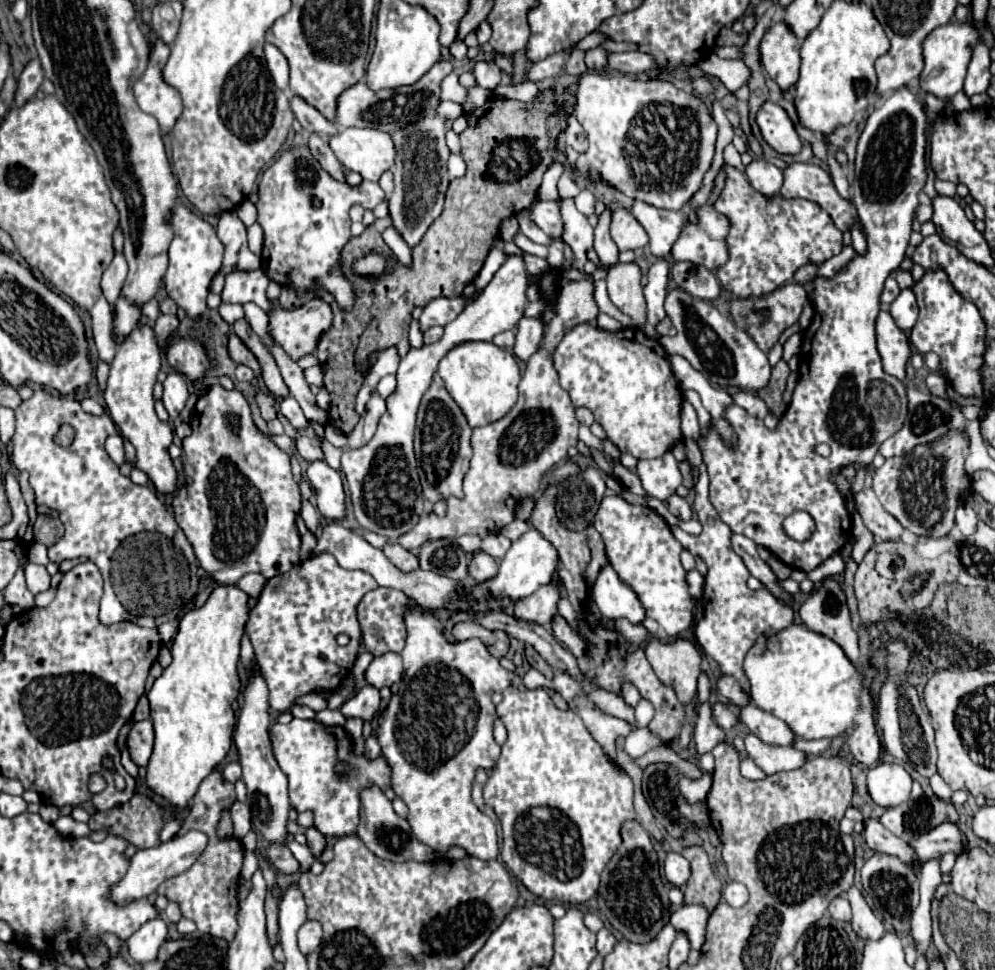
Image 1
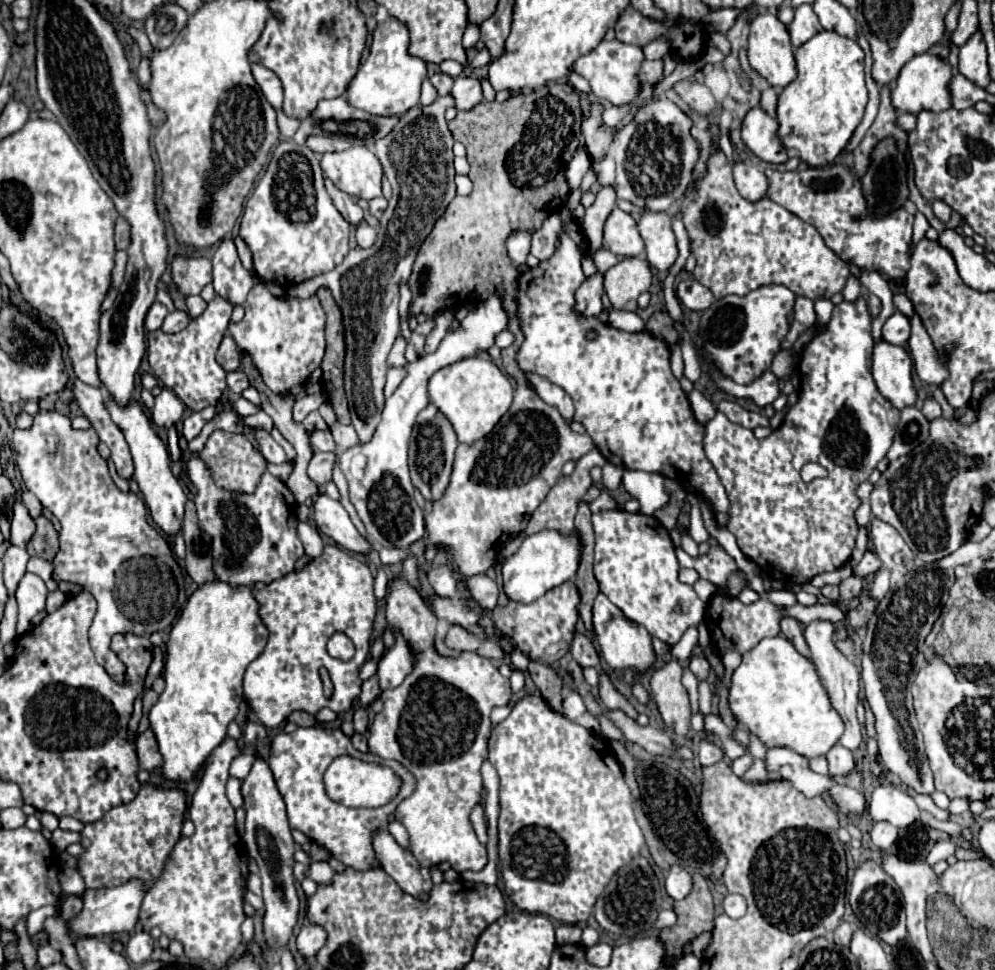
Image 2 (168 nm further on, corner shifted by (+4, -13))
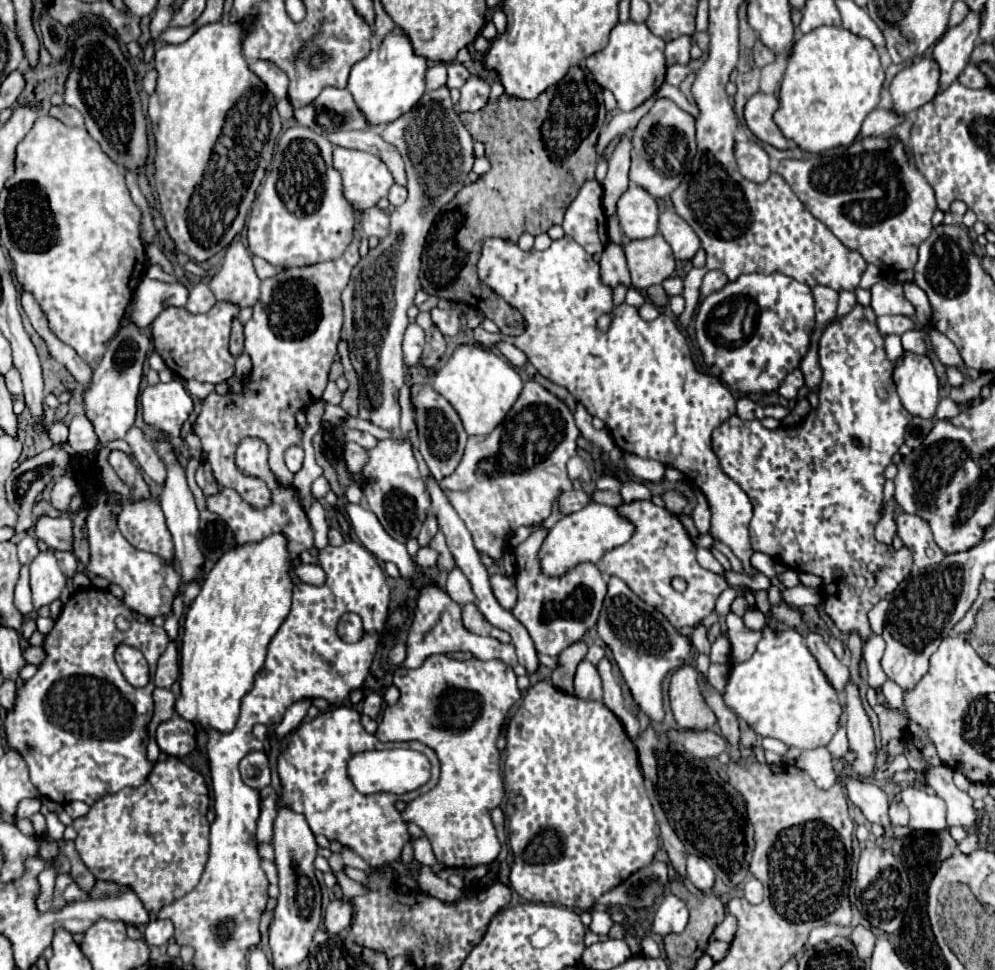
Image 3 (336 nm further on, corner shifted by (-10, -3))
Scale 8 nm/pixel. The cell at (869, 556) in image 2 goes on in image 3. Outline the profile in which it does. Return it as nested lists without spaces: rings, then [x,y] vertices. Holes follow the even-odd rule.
[[[888,502],[886,506],[886,514],[880,518],[880,522],[876,524],[876,540],[886,544],[886,546],[892,546],[892,538],[896,534],[896,524],[894,524],[894,502]]]

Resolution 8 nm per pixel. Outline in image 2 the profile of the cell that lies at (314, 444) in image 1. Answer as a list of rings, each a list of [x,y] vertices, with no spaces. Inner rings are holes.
[[[314,452],[310,466],[308,466],[308,476],[318,484],[324,486],[332,480],[332,468],[336,464],[336,454],[334,452]]]

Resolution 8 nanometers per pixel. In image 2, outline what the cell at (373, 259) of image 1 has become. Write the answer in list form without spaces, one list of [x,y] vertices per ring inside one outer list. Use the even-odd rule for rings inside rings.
[[[450,94],[446,98],[438,98],[436,102],[428,106],[414,106],[406,114],[400,116],[398,124],[374,144],[374,154],[380,160],[386,178],[392,184],[392,198],[388,200],[388,208],[382,214],[382,226],[378,228],[378,238],[368,250],[350,250],[342,264],[338,264],[334,270],[314,276],[310,280],[304,280],[289,288],[289,296],[308,298],[312,296],[320,286],[326,286],[332,292],[332,298],[336,300],[340,312],[342,312],[342,324],[344,324],[344,342],[346,342],[346,358],[344,358],[344,386],[346,396],[350,404],[350,416],[352,426],[358,432],[360,442],[368,442],[380,422],[380,414],[384,408],[384,382],[386,382],[386,358],[392,350],[392,344],[396,336],[400,334],[398,324],[398,290],[400,284],[404,284],[410,278],[412,262],[416,258],[416,252],[424,238],[430,234],[434,222],[442,216],[450,200],[456,196],[456,184],[454,184],[454,154],[452,154],[452,134],[448,130],[448,124],[444,120],[444,110],[452,106],[454,100]]]

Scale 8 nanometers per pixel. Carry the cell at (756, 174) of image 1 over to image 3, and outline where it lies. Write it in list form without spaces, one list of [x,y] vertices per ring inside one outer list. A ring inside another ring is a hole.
[[[736,142],[736,162],[750,182],[762,184],[770,176],[770,158],[756,142]]]

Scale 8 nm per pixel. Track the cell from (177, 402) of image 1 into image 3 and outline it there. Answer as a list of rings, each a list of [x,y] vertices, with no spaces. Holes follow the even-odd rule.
[[[180,380],[148,386],[142,392],[144,422],[168,436],[178,436],[182,424],[190,416],[194,402]]]

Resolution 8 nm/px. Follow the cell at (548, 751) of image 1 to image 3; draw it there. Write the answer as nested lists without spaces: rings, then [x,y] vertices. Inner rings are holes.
[[[538,682],[538,684],[528,688],[528,692],[522,698],[522,704],[518,706],[516,714],[510,718],[506,738],[508,738],[508,744],[506,744],[506,760],[504,760],[504,788],[508,794],[506,816],[510,818],[508,838],[510,838],[510,848],[514,852],[514,864],[510,868],[510,886],[528,902],[544,902],[544,904],[560,904],[566,908],[592,910],[596,906],[596,900],[604,892],[612,890],[616,884],[626,880],[632,872],[648,866],[654,858],[654,852],[658,850],[656,818],[652,812],[652,804],[646,796],[636,746],[632,744],[632,740],[624,732],[622,722],[602,702],[582,700],[578,696],[570,696],[570,694],[554,688],[550,682]]]

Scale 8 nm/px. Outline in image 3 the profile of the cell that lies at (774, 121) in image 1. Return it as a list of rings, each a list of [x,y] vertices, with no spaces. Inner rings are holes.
[[[758,92],[754,94],[744,108],[744,118],[748,128],[754,132],[754,136],[778,150],[786,150],[788,148],[788,140],[784,138],[784,134],[780,132],[780,128],[776,128],[776,122],[772,120],[772,112],[776,112],[778,108],[778,98],[772,94],[764,94]]]

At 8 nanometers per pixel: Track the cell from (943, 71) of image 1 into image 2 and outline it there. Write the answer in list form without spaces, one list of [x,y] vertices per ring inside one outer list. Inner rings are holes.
[[[922,54],[922,56],[914,56],[898,74],[896,86],[890,90],[890,100],[892,106],[896,110],[902,112],[910,112],[910,114],[918,114],[922,110],[934,110],[934,112],[942,112],[946,108],[952,106],[950,102],[950,90],[948,90],[948,82],[952,78],[952,70],[948,66],[948,62],[942,62],[942,58],[938,58],[936,54]]]

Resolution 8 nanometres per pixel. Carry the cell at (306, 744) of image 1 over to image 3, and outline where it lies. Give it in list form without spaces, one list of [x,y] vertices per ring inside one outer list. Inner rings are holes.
[[[336,706],[320,712],[314,720],[302,722],[290,736],[286,750],[278,756],[278,774],[282,780],[280,802],[306,816],[314,834],[324,834],[328,840],[338,840],[342,846],[358,852],[372,868],[382,868],[392,862],[400,862],[402,848],[410,840],[408,826],[396,810],[396,802],[410,802],[416,796],[432,790],[440,778],[440,764],[436,754],[420,742],[380,742],[368,734],[360,724],[360,714],[350,706]],[[382,748],[410,748],[422,752],[432,764],[430,780],[418,790],[394,796],[394,794],[360,794],[346,776],[346,762],[352,754],[364,750]]]

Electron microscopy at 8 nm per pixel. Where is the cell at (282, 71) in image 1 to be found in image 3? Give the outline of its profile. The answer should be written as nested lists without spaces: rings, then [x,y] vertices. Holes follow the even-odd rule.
[[[252,60],[250,68],[260,76],[260,80],[268,86],[268,90],[276,96],[276,100],[282,100],[288,96],[288,76],[276,68],[276,64],[268,62],[268,60]]]

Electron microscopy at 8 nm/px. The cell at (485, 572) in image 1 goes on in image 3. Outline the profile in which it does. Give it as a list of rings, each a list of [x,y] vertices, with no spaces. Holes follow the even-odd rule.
[[[492,574],[490,584],[492,584],[492,592],[494,592],[496,600],[506,610],[512,610],[512,606],[516,604],[516,586],[514,586],[514,580],[508,578],[506,574]]]

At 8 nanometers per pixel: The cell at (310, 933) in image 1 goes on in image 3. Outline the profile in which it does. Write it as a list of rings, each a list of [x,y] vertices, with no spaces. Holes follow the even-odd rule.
[[[334,900],[330,902],[330,906],[326,908],[326,916],[324,916],[324,930],[330,936],[340,934],[342,930],[350,928],[350,920],[352,920],[352,904],[348,900]]]

